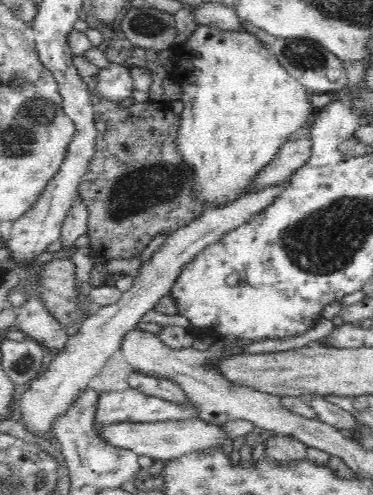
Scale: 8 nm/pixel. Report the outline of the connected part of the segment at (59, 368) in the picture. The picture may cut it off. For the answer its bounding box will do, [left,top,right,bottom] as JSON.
[18,179,289,436]

